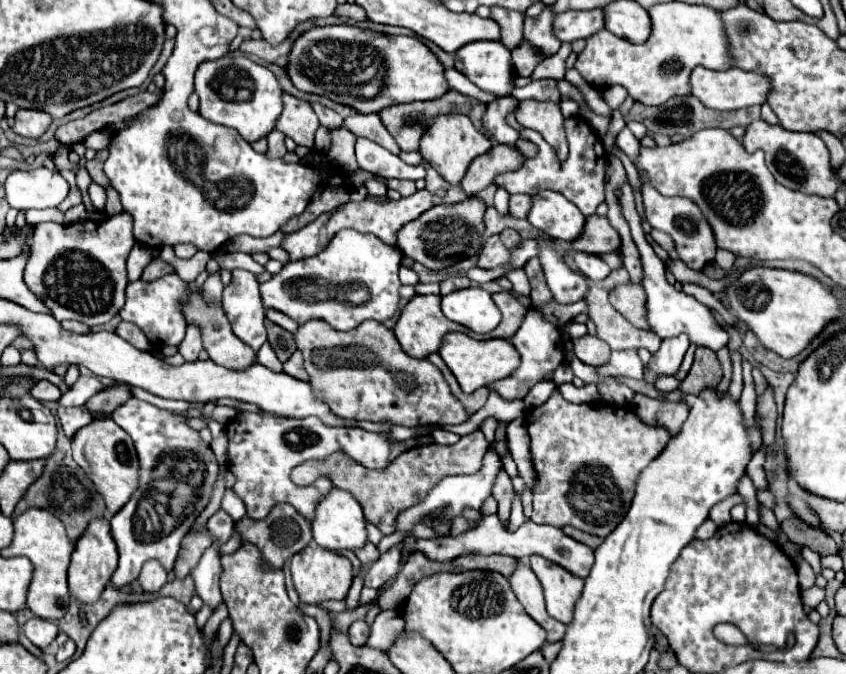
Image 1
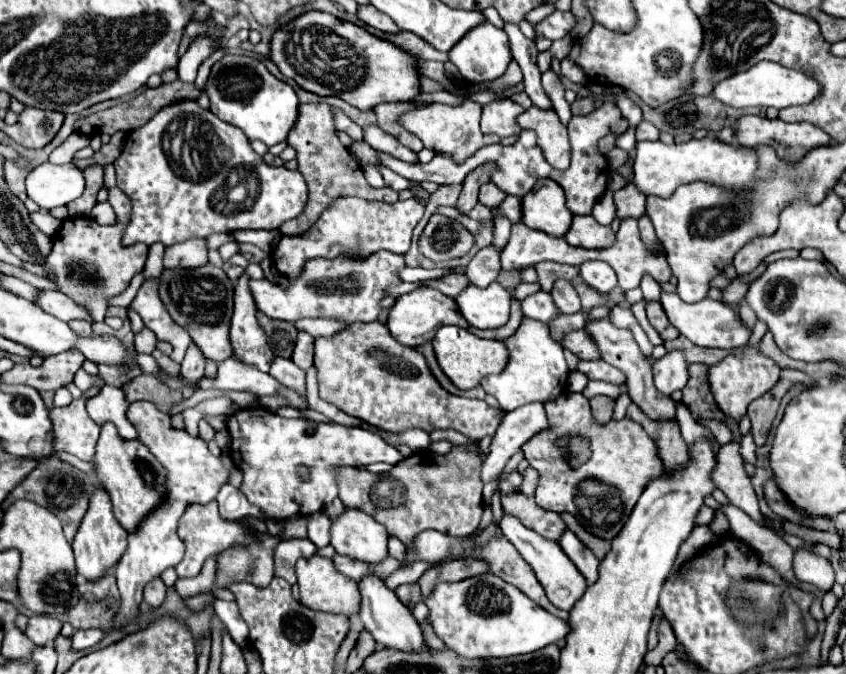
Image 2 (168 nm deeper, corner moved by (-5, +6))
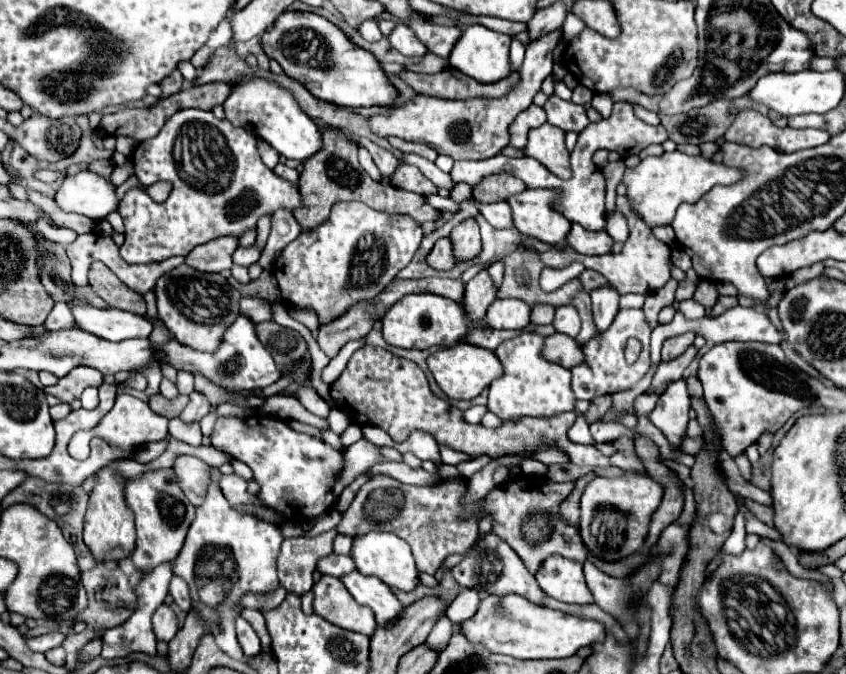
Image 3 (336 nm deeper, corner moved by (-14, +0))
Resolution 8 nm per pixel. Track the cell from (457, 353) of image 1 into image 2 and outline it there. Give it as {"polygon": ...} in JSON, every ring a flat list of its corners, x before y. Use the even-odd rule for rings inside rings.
{"polygon":[[441,326,433,338,433,348,435,348,437,360,443,368,443,372,451,378,451,382,459,390,471,390,481,382,483,376,501,372,501,368,505,368,507,358,509,358,507,356,509,350,505,350,503,342,477,338,475,334,471,334,465,328,459,328,459,326]]}

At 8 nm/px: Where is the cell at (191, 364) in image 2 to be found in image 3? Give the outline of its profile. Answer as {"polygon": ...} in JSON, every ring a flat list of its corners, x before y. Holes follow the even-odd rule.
{"polygon":[[192,392,190,394,190,404,186,406,186,410,180,414,182,422,200,422,210,410,210,404,206,400,204,394,200,392]]}

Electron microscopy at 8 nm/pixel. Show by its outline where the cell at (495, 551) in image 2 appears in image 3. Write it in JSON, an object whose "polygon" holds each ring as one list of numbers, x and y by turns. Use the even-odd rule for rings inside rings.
{"polygon":[[488,532,484,538,480,538,476,542,474,552,470,552,458,566,454,566,452,574,462,588,476,590,480,594,494,594,494,596,518,594,522,598,528,598,534,604,538,604,546,596,538,588,536,578,532,578,532,574,526,570,524,562,518,558,518,554,514,554,514,550,504,540,498,540,498,536,492,532]]}

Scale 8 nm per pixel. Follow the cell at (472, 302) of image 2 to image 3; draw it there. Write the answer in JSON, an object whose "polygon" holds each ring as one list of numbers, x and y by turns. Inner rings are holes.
{"polygon":[[494,300,488,308,486,322,496,330,522,330,530,324,530,310,522,300]]}

